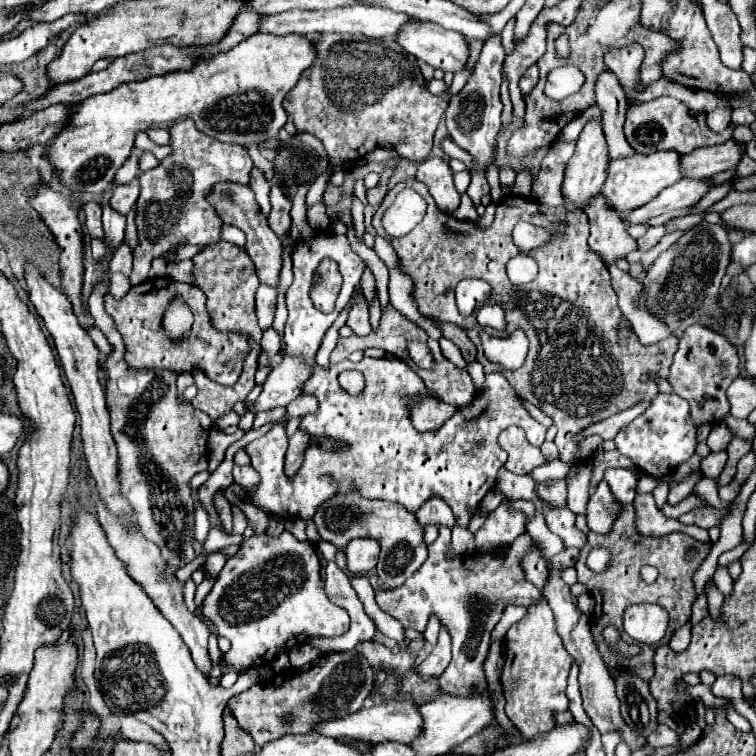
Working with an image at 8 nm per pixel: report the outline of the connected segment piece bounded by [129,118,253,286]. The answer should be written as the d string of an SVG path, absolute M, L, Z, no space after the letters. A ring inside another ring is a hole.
M191 118L175 122L169 128L169 134L171 134L171 142L169 142L171 154L167 158L163 158L157 168L139 174L141 194L135 202L135 224L137 224L139 242L133 250L133 269L129 277L132 286L147 280L152 260L163 256L173 244L179 244L179 242L211 244L213 240L219 240L221 222L219 222L219 218L215 218L215 210L211 210L211 206L207 206L207 202L205 202L205 194L207 194L207 190L211 190L211 186L215 182L227 180L227 182L249 184L249 170L251 170L253 162L243 146L225 144L225 142L219 142L219 140L203 134L201 130L195 128L195 122L191 122Z

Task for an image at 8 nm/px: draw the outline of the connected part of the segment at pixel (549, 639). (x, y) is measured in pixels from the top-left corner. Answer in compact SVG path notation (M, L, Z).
M541 596L539 602L527 608L527 614L513 624L505 634L507 644L506 662L501 682L507 698L505 714L519 728L525 738L533 738L539 732L547 732L555 726L555 714L565 712L569 708L569 700L565 696L567 676L573 664L573 658L561 644L561 638L553 624L551 608L547 606L547 598Z

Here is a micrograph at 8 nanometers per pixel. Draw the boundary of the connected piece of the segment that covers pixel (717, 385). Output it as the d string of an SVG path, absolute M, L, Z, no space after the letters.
M689 324L679 338L679 348L673 356L671 374L667 382L673 386L675 394L689 402L691 420L695 426L721 422L723 416L729 414L729 400L725 390L737 376L741 376L737 348L723 334L703 324Z

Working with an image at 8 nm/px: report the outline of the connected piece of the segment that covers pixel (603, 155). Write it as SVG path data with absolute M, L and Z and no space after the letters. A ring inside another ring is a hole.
M589 120L577 140L575 154L571 156L567 170L565 170L565 182L563 182L563 196L567 198L569 208L583 208L595 194L601 192L603 182L607 178L609 168L609 154L607 154L607 142L599 120Z

